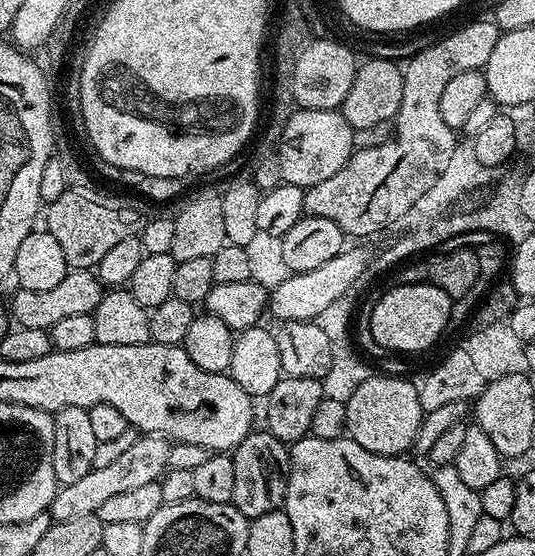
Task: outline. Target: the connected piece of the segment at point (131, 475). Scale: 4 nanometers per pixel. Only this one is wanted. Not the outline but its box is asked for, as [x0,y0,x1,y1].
[49,433,172,522]

